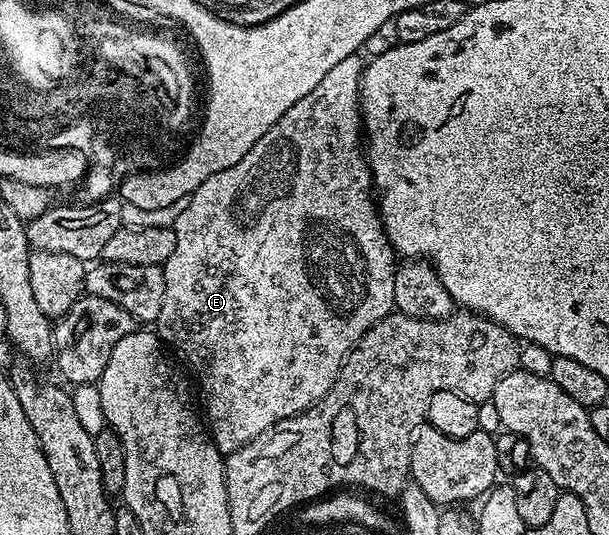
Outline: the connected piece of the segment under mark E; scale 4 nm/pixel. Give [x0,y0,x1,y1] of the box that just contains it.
[157,54,397,456]

